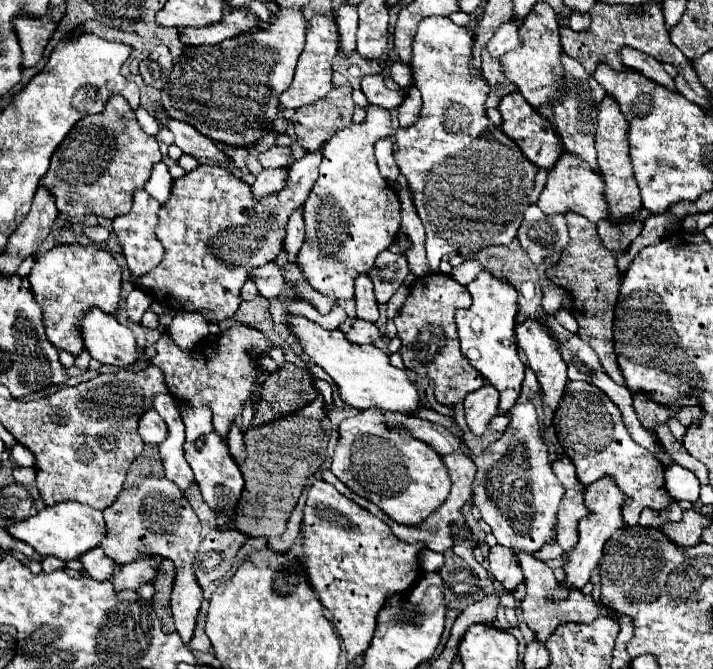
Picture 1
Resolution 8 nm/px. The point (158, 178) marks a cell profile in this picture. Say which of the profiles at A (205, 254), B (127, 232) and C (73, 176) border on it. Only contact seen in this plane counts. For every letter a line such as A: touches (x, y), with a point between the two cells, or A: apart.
A: touches (170, 193)
B: touches (152, 197)
C: touches (151, 174)

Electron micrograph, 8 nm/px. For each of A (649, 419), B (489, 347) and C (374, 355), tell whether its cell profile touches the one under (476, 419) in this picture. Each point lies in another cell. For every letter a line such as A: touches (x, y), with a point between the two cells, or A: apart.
A: apart
B: touches (498, 393)
C: apart

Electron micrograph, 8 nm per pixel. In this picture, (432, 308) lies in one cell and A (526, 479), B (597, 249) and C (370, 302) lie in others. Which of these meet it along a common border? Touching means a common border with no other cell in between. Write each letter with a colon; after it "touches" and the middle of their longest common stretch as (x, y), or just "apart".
A: apart
B: apart
C: apart

